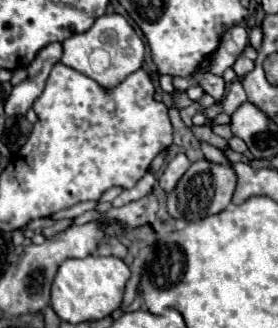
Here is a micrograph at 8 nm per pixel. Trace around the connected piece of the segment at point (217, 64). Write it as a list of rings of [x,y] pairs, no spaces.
[[[243,26],[229,28],[221,38],[219,50],[211,56],[211,74],[221,76],[229,66],[235,64],[235,60],[241,56],[247,44],[249,44],[249,38]]]

